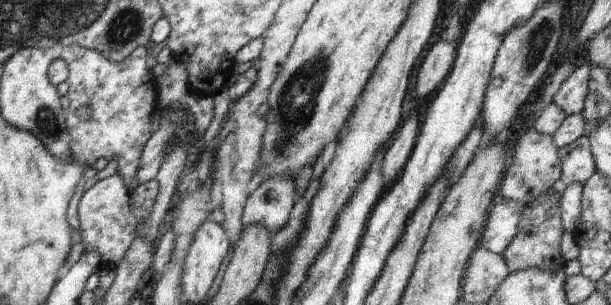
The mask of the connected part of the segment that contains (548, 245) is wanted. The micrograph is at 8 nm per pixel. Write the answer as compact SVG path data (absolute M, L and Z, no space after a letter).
M551 189L548 191L533 199L526 206L526 209L522 212L520 223L517 226L517 234L509 243L509 246L502 252L509 274L515 274L519 270L538 268L531 266L539 266L541 264L539 258L553 258L559 264L564 264L565 262L561 258L560 252L561 238L563 238L565 231L561 222L561 215L559 214L561 212L559 210L561 195L559 193L555 194Z

